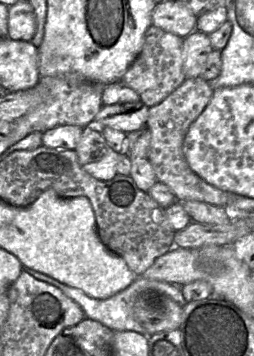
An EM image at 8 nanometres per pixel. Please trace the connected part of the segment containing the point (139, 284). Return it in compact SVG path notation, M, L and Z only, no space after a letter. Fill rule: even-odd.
M23 266L23 270L27 271L30 275L32 275L37 280L41 280L43 282L46 282L48 284L51 284L59 288L66 296L71 298L81 307L86 318L100 322L101 324L107 326L114 332L134 331L140 334L147 335L146 330L135 319L134 313L133 313L133 304L134 304L135 298L138 295L138 293L140 293L143 290L151 288L151 289L156 289L160 292L163 292L169 297L171 297L174 301L176 301L182 307L184 307L187 303L189 303L185 300L181 292L182 286L178 286L178 285L163 282L163 281L150 280L146 278L137 277L125 290L115 294L114 296L107 299L96 299L96 298L89 297L82 290L65 285L59 282L58 280L50 276L47 276L46 274L40 273L38 271L35 271L33 269L30 269L24 266Z

